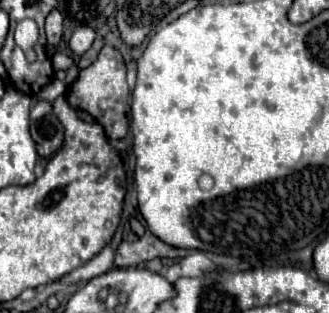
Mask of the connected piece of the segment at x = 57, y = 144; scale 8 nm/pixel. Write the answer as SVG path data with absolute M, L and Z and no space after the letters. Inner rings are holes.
M47 114L45 118L35 120L31 134L37 144L39 156L45 158L55 154L63 144L63 124L59 122L59 118L55 118L55 114Z

